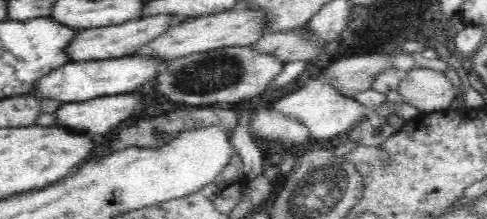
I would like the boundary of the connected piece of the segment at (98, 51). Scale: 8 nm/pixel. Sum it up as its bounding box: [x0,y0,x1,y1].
[63,16,180,62]

